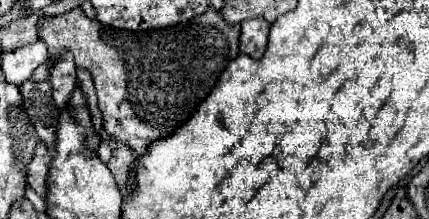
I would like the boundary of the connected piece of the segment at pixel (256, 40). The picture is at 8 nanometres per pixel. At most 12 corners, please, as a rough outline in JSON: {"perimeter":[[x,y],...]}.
{"perimeter":[[264,18],[242,22],[240,52],[260,58],[270,24]]}

